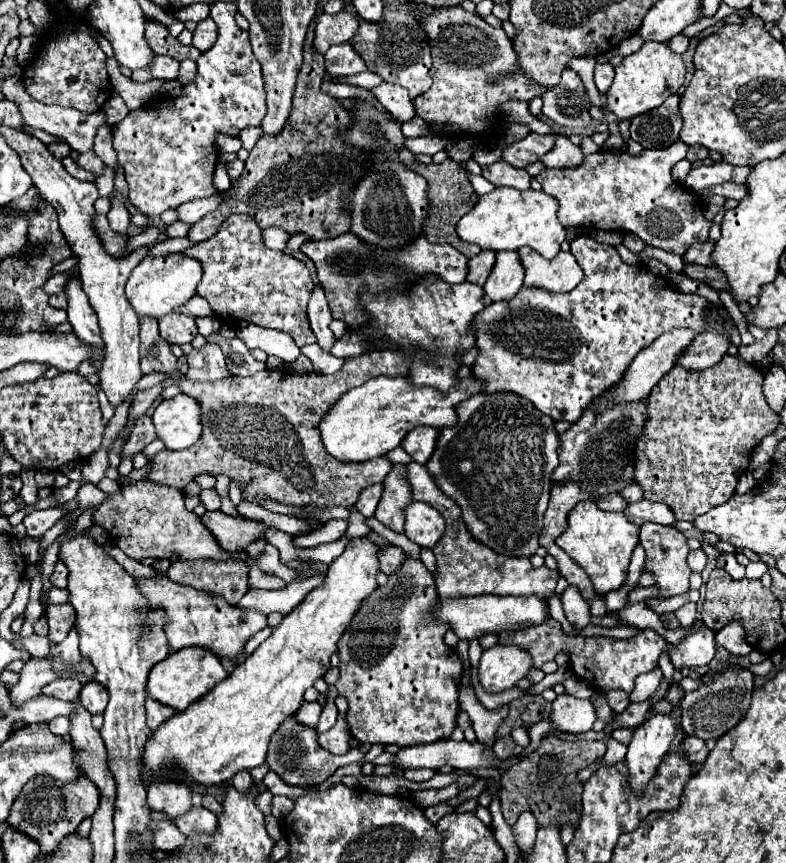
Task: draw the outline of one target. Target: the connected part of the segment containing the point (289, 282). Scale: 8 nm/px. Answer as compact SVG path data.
M244 214L228 216L224 220L224 224L220 226L220 230L216 232L216 236L212 236L210 240L198 242L192 248L182 250L182 254L192 256L194 260L200 260L202 270L204 270L202 280L200 280L200 296L208 300L214 314L230 328L240 330L248 324L276 328L276 330L290 334L300 348L316 342L316 336L314 336L314 332L308 324L308 316L306 316L306 304L308 304L308 298L314 288L310 270L300 260L296 260L284 252L274 252L274 250L266 248L264 240L262 240L262 232L250 216L244 216Z

